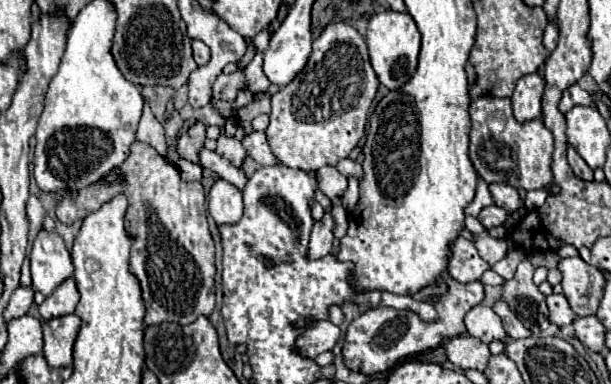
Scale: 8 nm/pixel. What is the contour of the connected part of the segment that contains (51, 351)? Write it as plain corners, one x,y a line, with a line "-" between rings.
76,315
44,321
44,359
50,367
70,367
74,337
78,337
80,319

